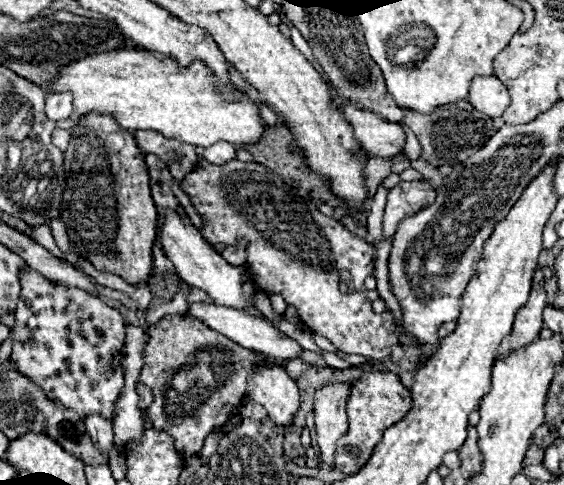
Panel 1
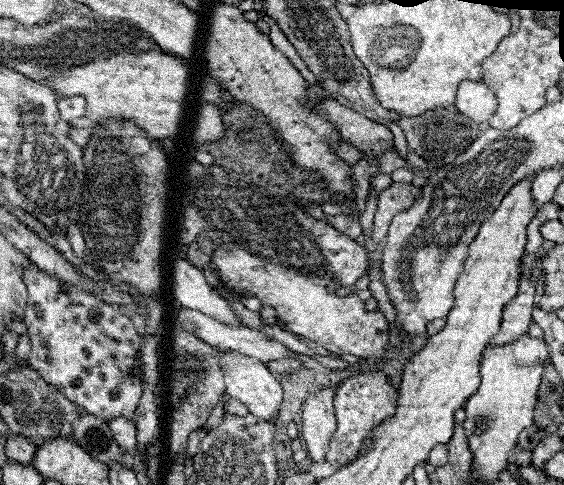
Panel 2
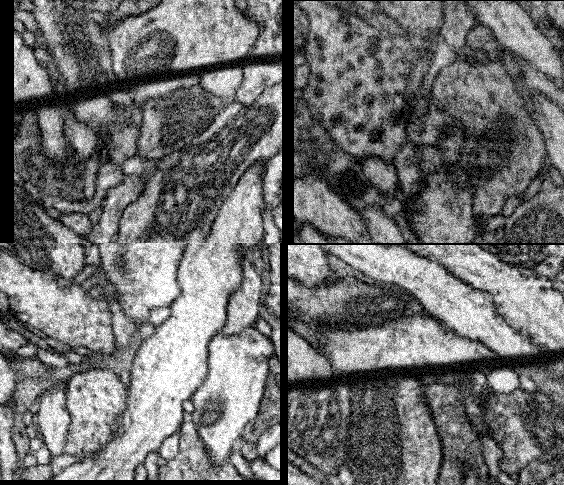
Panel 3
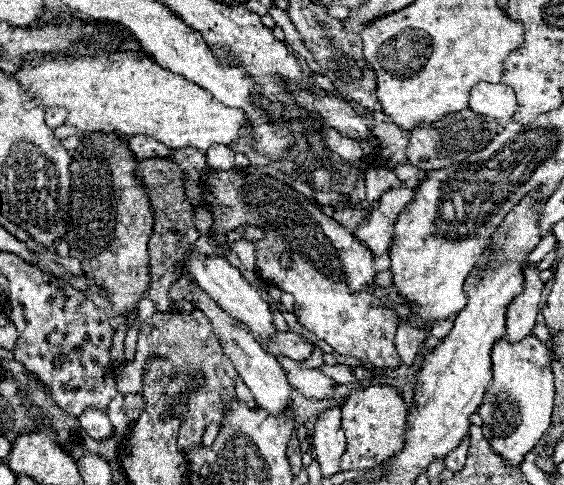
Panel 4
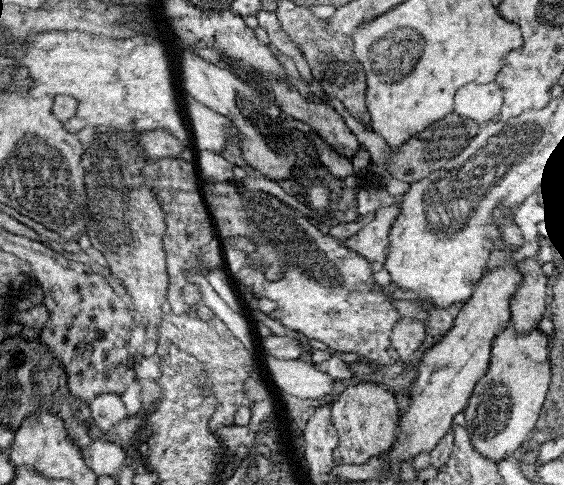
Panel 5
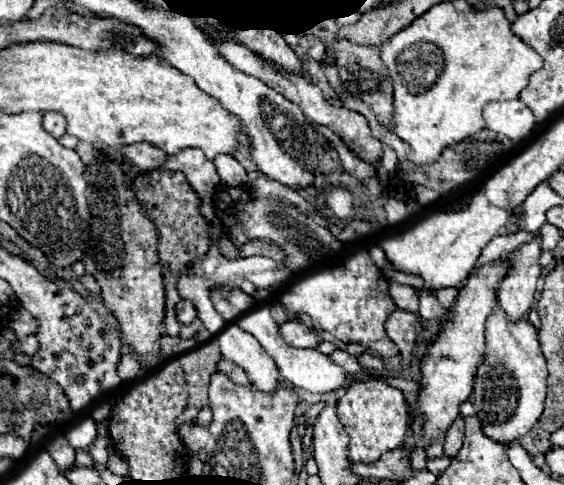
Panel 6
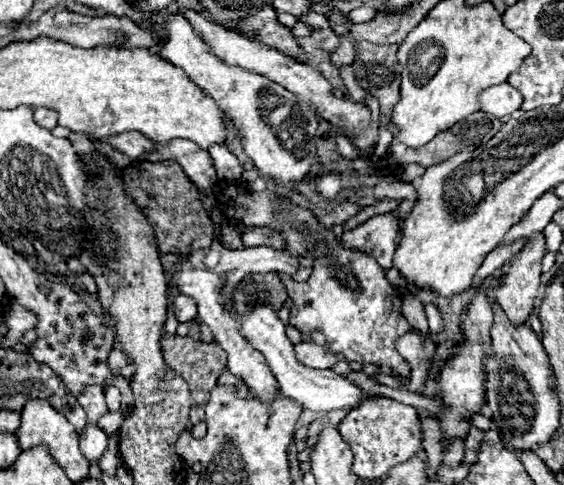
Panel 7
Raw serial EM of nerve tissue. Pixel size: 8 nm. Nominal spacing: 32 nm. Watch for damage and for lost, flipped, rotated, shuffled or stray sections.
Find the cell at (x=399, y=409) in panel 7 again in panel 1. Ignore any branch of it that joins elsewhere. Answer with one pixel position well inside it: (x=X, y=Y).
(x=377, y=401)

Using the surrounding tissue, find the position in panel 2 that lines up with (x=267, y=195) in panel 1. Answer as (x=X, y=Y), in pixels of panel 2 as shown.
(x=231, y=198)

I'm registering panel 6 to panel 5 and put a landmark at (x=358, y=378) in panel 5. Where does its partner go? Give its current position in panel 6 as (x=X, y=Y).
(x=361, y=369)

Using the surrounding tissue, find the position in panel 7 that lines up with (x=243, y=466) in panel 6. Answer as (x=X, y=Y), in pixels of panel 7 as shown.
(x=236, y=480)

